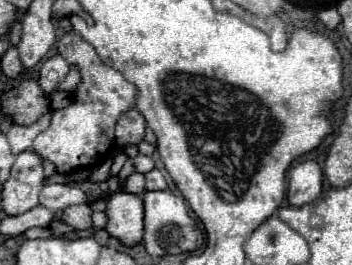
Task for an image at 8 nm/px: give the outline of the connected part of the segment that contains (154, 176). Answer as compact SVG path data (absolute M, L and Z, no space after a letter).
M152 169L150 173L146 173L146 189L152 191L152 189L166 189L166 179L162 177L162 173L158 169Z

